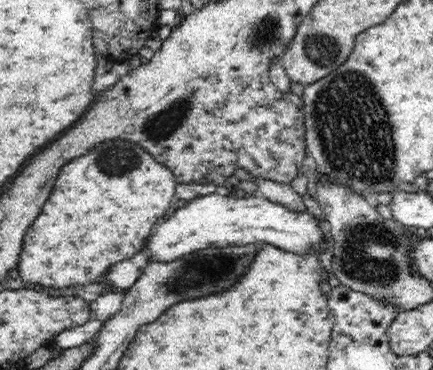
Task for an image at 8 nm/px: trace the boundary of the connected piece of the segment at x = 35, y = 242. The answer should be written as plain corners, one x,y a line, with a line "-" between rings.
115,139
97,144
91,154
71,160
59,172
49,200
33,226
28,227
24,234
16,266
20,279
47,288
70,290
71,286
82,288
85,284
103,283
113,264
135,256
143,248
145,240
151,236
151,228
171,206
169,204
177,186
175,176
167,166
157,164
147,152
143,152
143,148
132,142

